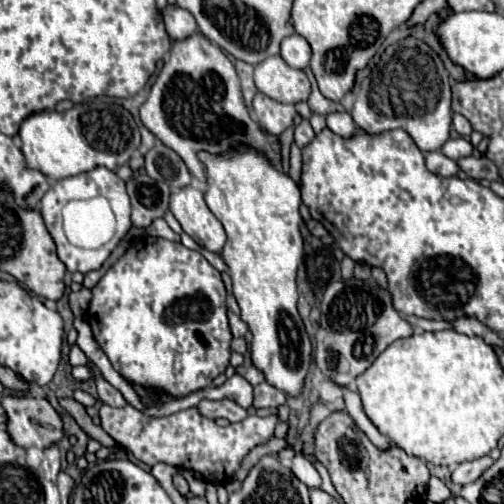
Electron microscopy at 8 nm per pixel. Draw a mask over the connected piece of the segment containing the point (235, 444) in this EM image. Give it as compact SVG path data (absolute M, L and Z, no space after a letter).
M132 405L124 407L100 407L102 429L114 437L118 443L128 447L134 457L146 465L168 463L186 471L198 473L206 483L222 485L234 477L238 467L242 465L244 457L262 443L274 439L274 429L278 425L278 415L268 417L246 417L240 423L230 423L226 427L216 425L214 419L208 419L198 413L198 407L190 407L168 417L150 417L142 411L134 409Z

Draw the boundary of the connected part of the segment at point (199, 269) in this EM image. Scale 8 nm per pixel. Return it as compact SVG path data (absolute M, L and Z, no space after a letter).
M142 237L130 245L118 263L112 265L92 289L86 321L112 367L124 379L158 393L186 397L188 393L210 387L230 363L232 333L226 317L226 291L220 271L214 269L204 255L190 251L182 243L160 237Z

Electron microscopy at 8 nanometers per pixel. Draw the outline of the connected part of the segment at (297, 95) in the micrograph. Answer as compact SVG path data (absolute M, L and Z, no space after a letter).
M280 55L268 57L254 67L254 83L258 91L280 103L306 101L310 95L306 73L286 65Z

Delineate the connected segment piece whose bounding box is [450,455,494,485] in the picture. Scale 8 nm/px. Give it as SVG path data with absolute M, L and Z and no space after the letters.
M480 457L480 459L474 459L474 461L464 461L464 463L458 463L450 477L452 477L452 483L458 483L458 485L466 485L466 483L472 483L474 479L478 479L478 475L482 475L482 471L486 471L486 467L490 467L494 463L492 457Z

